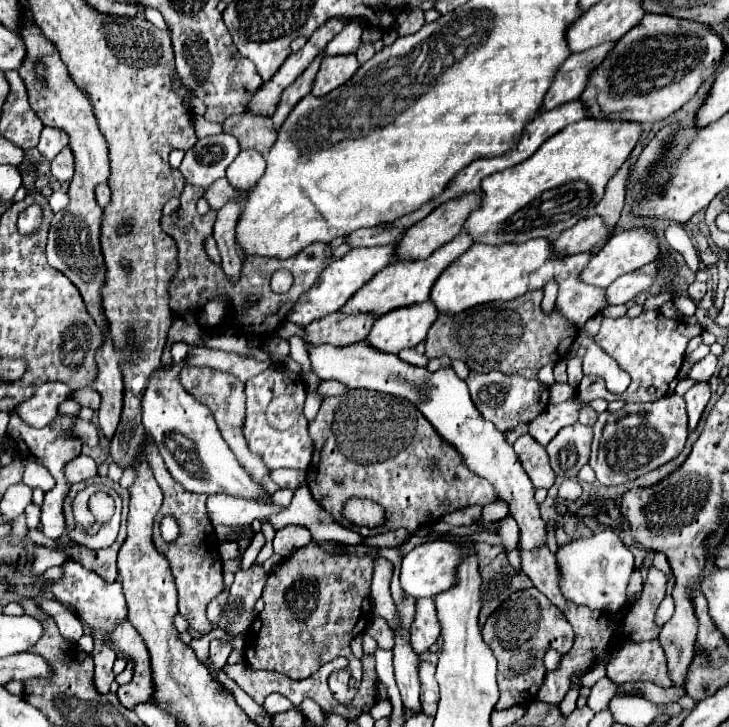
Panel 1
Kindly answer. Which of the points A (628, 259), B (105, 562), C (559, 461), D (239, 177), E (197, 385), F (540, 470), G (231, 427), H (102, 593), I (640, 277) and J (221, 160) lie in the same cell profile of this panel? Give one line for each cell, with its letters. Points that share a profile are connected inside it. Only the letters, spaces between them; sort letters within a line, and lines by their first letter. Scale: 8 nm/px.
A
B
C
D
E G
F
H
I
J

